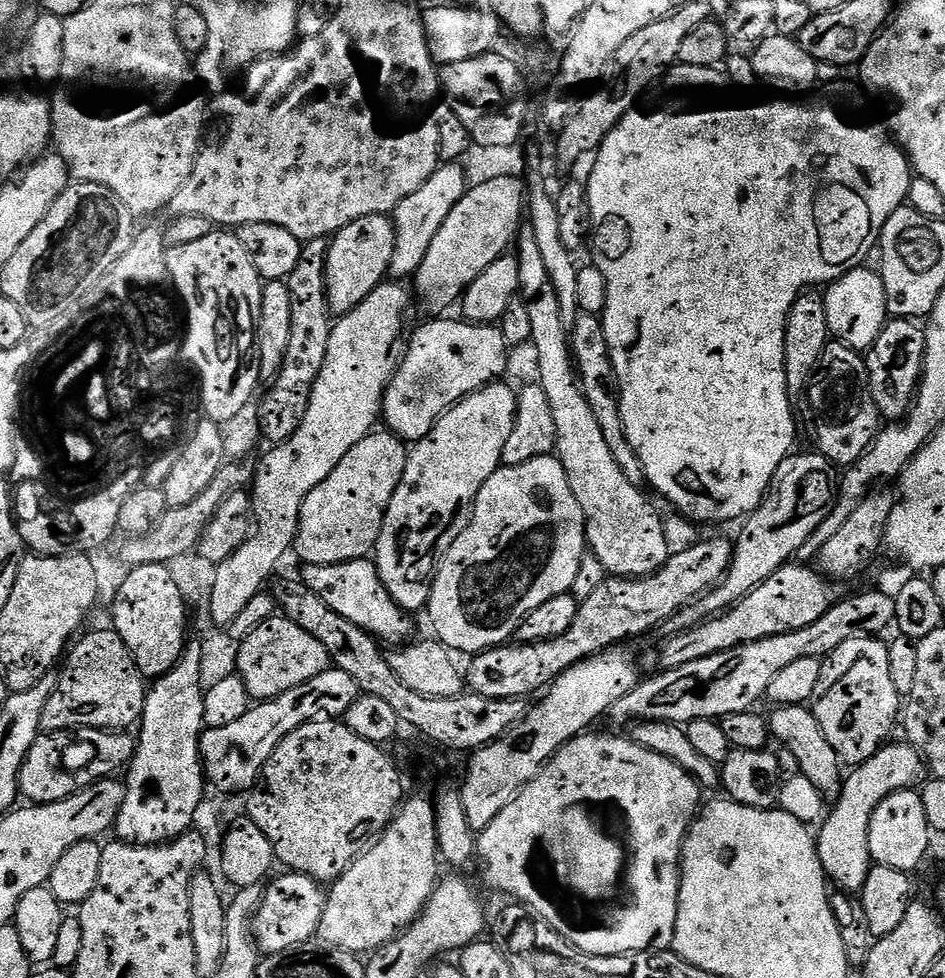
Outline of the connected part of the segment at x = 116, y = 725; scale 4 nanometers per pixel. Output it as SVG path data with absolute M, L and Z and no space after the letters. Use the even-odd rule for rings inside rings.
M114 630L87 632L85 631L71 645L70 651L63 661L63 664L65 663L64 673L59 673L54 694L50 694L50 702L46 702L46 710L42 710L40 726L45 733L56 732L55 734L64 734L69 730L82 728L128 730L131 729L131 724L133 727L144 714L146 678L140 672L139 666L134 662L134 658L130 654L124 639Z

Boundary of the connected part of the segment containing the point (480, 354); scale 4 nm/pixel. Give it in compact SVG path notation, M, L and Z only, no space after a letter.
M432 318L429 324L424 324L412 336L412 345L407 345L402 359L399 361L396 373L384 391L383 423L387 431L393 432L405 442L415 442L426 438L436 423L444 417L460 400L487 384L497 383L500 376L508 368L510 349L502 338L499 327L491 324L470 324L463 318L444 320L448 318Z

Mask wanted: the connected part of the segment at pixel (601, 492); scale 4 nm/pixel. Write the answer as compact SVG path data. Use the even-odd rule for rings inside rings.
M531 223L520 225L520 235L514 245L514 255L518 262L518 298L526 306L530 317L532 331L531 347L536 347L536 368L540 371L538 382L542 390L546 390L546 402L550 402L550 415L554 418L554 434L556 435L555 457L562 462L568 475L570 490L574 490L574 498L578 498L578 506L582 506L584 515L584 534L591 555L599 560L609 577L650 576L658 571L669 558L668 536L664 533L664 524L656 513L656 508L643 496L637 485L626 478L622 466L614 462L614 454L610 454L610 446L606 446L606 438L602 435L602 426L598 426L598 418L590 410L590 402L586 402L584 389L580 387L576 365L572 359L570 347L570 329L562 322L562 305L558 302L558 294L554 290L554 282L550 282L550 274L538 250L538 242L534 238Z

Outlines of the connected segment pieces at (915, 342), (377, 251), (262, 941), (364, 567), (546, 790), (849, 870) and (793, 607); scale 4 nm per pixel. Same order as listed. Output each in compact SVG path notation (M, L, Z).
M892 318L885 324L882 334L866 353L868 366L868 391L872 393L876 409L885 421L895 422L904 419L912 406L916 389L920 383L920 371L924 368L924 328L908 318Z
M367 216L350 222L341 232L331 237L326 253L326 298L333 317L345 316L358 306L372 291L385 283L390 258L394 258L396 227L388 216Z
M291 870L283 874L285 876L280 876L277 880L272 878L267 881L264 897L252 923L256 944L264 954L285 952L307 945L311 941L308 939L319 933L322 914L326 910L328 892L321 881Z
M371 559L351 560L345 564L325 564L319 572L320 577L314 580L315 590L324 599L326 606L330 606L330 610L338 610L338 614L354 622L354 626L366 630L381 642L389 640L392 646L411 637L408 635L412 632L413 617L396 604Z
M592 730L574 737L568 744L563 744L540 769L539 774L514 797L510 806L506 806L506 810L502 810L502 814L498 814L498 818L494 818L494 822L490 822L490 826L486 826L486 830L479 832L476 838L475 859L478 864L480 860L485 882L490 887L529 904L533 908L531 911L539 919L545 920L559 936L591 956L621 956L627 952L671 949L674 926L678 918L680 851L688 828L702 807L700 783L690 774L686 774L682 766L670 762L670 758L662 758L662 754L646 750L635 740L624 736L599 736L596 730Z
M907 742L892 743L885 743L884 747L879 748L866 762L855 765L849 771L852 772L849 776L847 773L846 779L840 786L840 797L827 809L826 815L819 825L820 832L818 828L815 833L818 858L824 867L825 876L835 887L837 884L838 887L845 888L852 894L859 893L860 887L866 882L866 874L870 874L874 863L870 854L870 818L874 818L874 810L878 810L880 803L886 798L890 798L890 794L915 789L926 776L924 757L911 744Z
M789 562L774 574L770 574L766 582L762 582L750 594L742 597L727 612L669 635L669 640L657 652L650 652L644 660L642 658L643 667L652 668L656 663L660 663L659 667L664 670L686 666L686 662L694 662L698 658L706 658L722 650L730 650L746 642L756 642L758 638L770 638L774 634L802 630L802 626L818 622L818 618L826 614L828 607L841 599L842 592L836 588L839 587L829 582L824 573L815 567L804 562Z

